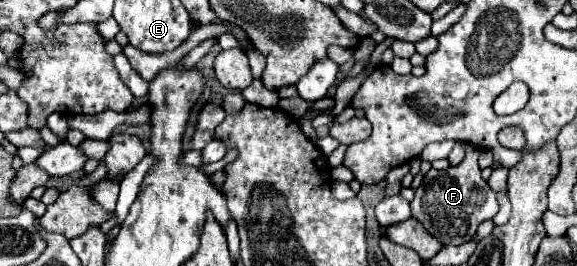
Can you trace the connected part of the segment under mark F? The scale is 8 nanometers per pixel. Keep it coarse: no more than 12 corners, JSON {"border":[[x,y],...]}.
{"border":[[480,149],[430,169],[412,217],[442,245],[464,245],[498,213]]}

